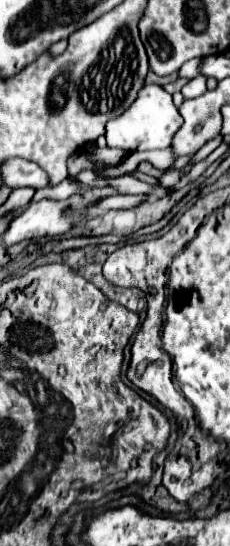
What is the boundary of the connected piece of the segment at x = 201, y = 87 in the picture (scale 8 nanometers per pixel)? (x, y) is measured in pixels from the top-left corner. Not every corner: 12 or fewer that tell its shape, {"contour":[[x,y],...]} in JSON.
{"contour":[[204,77],[190,79],[182,87],[186,99],[198,97],[206,91]]}

